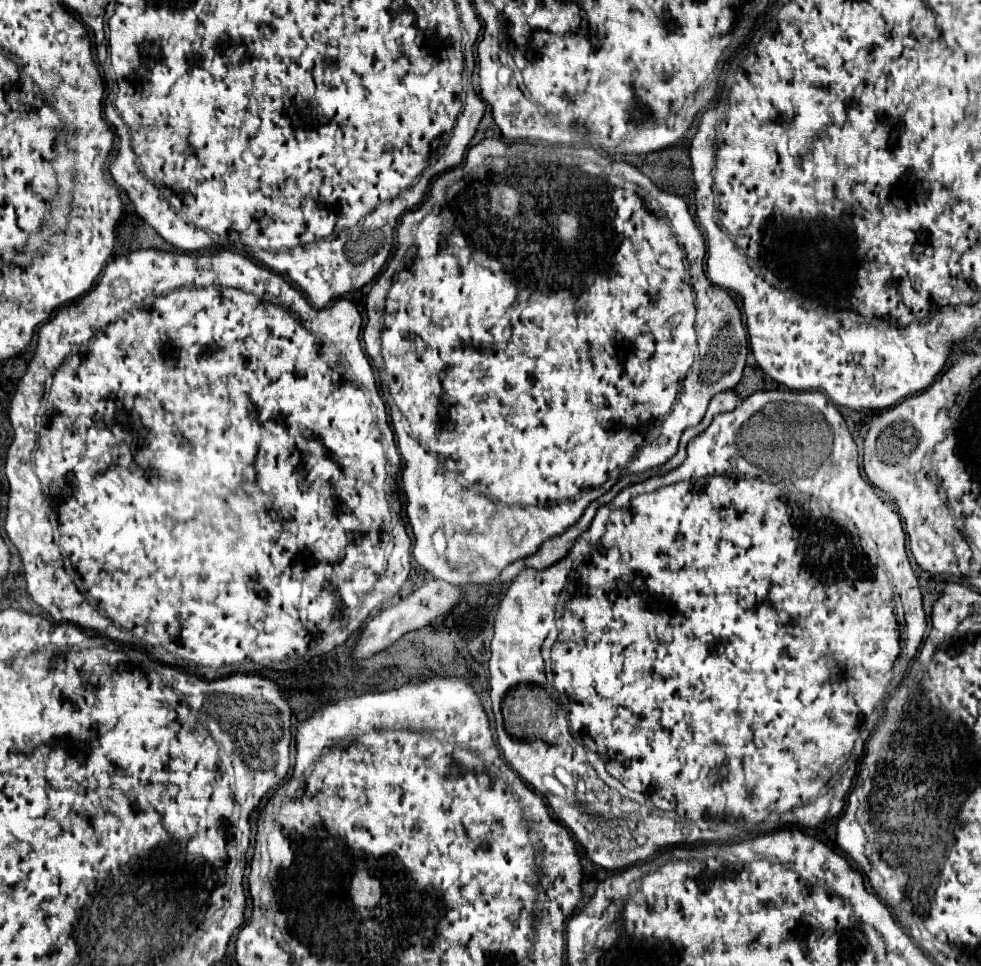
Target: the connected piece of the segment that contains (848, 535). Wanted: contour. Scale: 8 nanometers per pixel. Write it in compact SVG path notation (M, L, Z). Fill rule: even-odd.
M755 392L733 412L719 414L699 438L691 440L685 462L673 472L651 476L645 482L633 484L627 490L621 490L613 502L601 506L589 530L579 536L567 558L549 566L547 570L525 568L511 582L495 616L495 636L491 642L489 660L497 740L505 760L527 784L543 794L555 818L567 830L571 830L575 842L585 848L587 856L595 864L607 870L621 870L639 860L647 860L657 850L667 846L683 846L699 840L727 842L795 822L801 826L815 826L841 812L845 794L849 790L845 786L837 786L841 780L839 770L849 758L867 716L871 716L875 706L883 712L883 702L879 704L879 700L887 689L889 695L900 685L927 628L918 578L907 558L905 532L901 528L899 514L879 498L871 484L863 480L857 454L855 440L849 434L843 416L835 404L823 396L823 392ZM727 472L739 472L739 480L727 480ZM865 572L867 576L871 574L871 580L867 580L867 586L861 586L861 574ZM549 620L553 620L559 630L551 660L555 676L553 688L559 692L561 708L557 706L557 696L549 692L541 658L541 644L553 626ZM631 801L640 805L635 830L623 830L619 820L613 820L615 810L608 815L610 818L600 818L597 812L597 806L630 809Z

